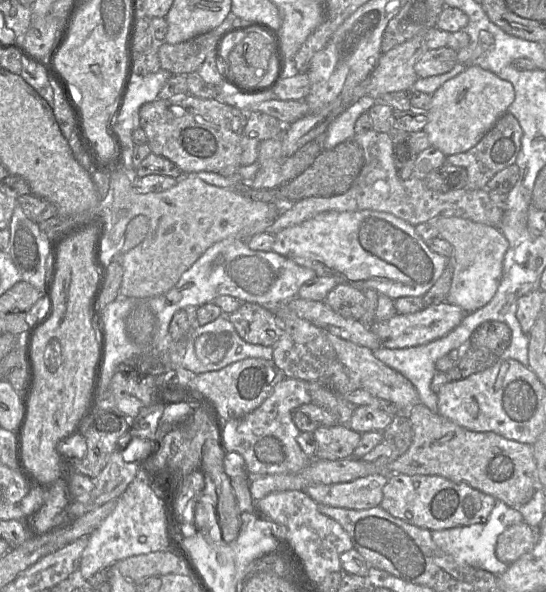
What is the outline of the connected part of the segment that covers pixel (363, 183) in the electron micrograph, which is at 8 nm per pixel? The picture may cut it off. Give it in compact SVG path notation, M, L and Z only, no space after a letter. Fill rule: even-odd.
M369 130L364 134L356 134L351 140L347 140L330 150L323 150L310 167L290 182L272 189L254 189L249 182L241 181L234 189L237 193L257 201L286 206L279 216L267 228L266 232L276 234L281 230L298 225L325 212L354 212L361 210L373 210L390 213L416 227L421 223L442 217L459 217L474 222L499 228L504 211L499 208L489 197L487 189L458 189L449 192L436 192L429 189L424 180L412 176L408 180L401 179L396 171L391 136L387 133L379 133Z

